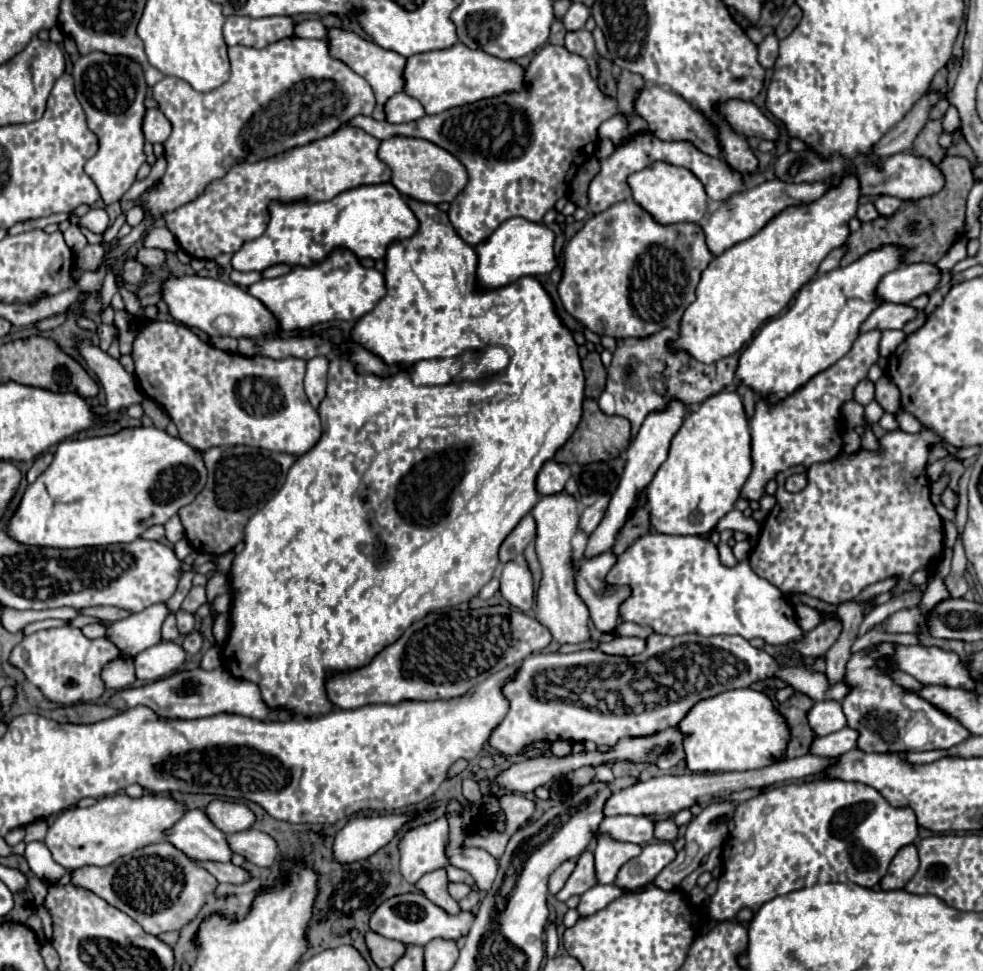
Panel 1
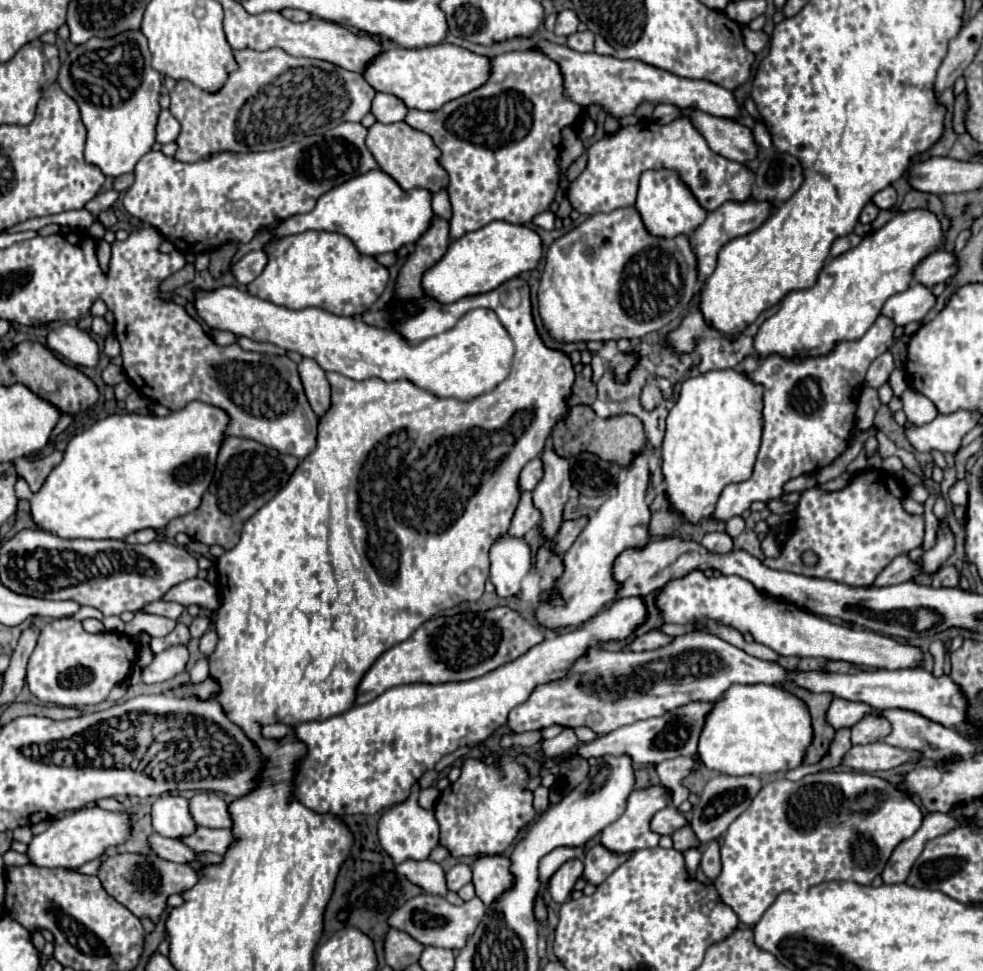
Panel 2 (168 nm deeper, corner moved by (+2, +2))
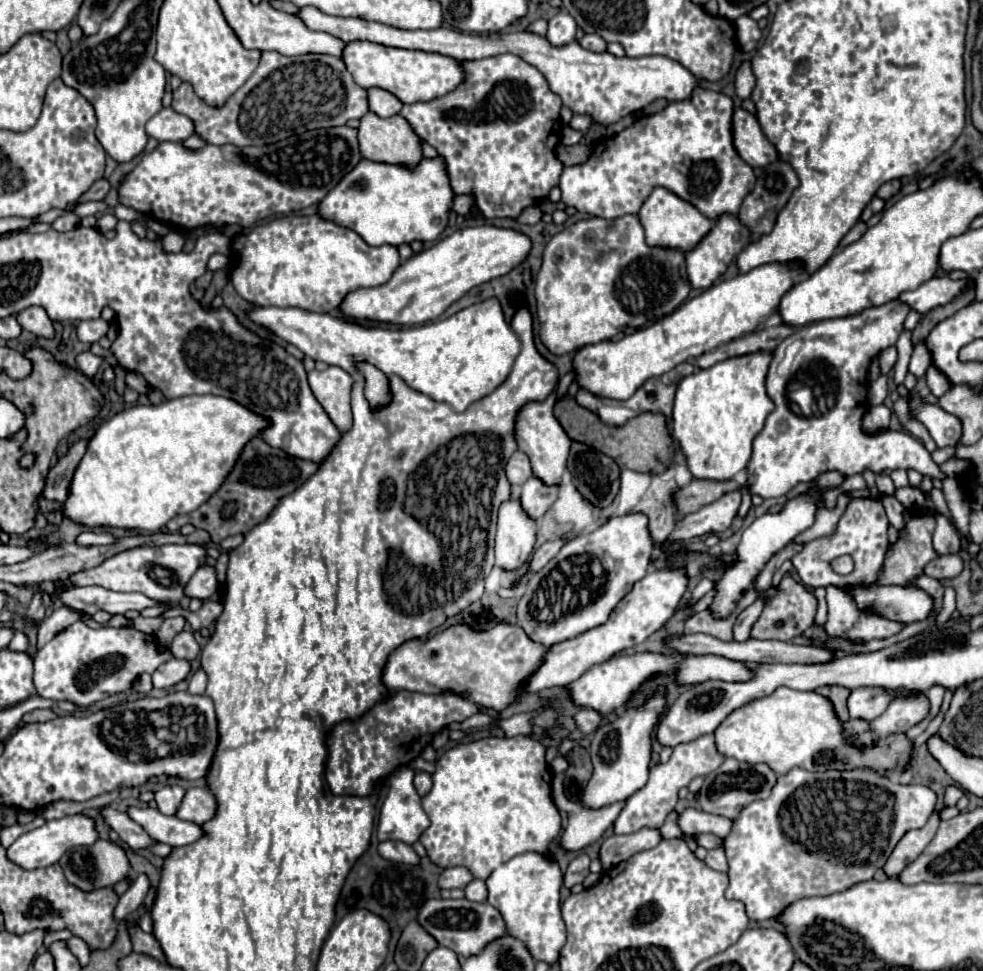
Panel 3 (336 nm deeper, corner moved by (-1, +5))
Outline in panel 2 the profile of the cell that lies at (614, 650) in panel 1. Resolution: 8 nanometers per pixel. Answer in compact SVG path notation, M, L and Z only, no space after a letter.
M654 630L654 632L648 632L644 636L638 636L634 638L630 644L628 644L628 650L634 650L634 652L640 652L640 650L658 650L662 646L668 646L674 638L660 632L660 630Z

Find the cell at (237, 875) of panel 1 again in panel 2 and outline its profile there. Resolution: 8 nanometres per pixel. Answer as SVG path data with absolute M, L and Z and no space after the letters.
M152 832L148 836L148 846L156 856L170 860L170 862L192 862L196 854L188 846L182 846L182 842L174 838L162 838L158 832Z

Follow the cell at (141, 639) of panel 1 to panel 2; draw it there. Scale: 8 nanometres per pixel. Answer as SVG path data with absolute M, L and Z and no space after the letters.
M190 578L178 586L174 586L170 592L166 592L164 600L174 600L178 604L196 604L202 610L216 612L220 606L220 596L218 590L208 584L208 580L202 578Z

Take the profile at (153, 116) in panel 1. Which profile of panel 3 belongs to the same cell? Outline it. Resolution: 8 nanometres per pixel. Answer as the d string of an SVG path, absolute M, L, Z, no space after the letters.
M171 107L161 109L155 117L147 121L147 135L157 141L183 141L193 135L193 121Z

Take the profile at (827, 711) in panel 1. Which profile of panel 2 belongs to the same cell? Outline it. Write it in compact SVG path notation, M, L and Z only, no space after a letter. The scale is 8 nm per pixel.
M834 698L828 710L828 722L838 730L838 728L850 728L856 722L860 722L864 716L868 716L872 708L864 702L850 702L842 698Z

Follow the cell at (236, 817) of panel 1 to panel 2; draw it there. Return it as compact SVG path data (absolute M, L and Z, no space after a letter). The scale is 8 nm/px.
M198 792L190 798L190 816L198 826L232 828L228 804L214 792Z

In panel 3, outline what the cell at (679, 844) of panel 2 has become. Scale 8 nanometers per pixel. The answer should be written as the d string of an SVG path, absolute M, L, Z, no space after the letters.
M711 833L693 835L693 839L697 841L697 845L701 845L701 847L705 847L705 849L715 849L715 847L719 847L719 845L723 843L723 839L721 839L721 837L717 837L717 835L711 835Z

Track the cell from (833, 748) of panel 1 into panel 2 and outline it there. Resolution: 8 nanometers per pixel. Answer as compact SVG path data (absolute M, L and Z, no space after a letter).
M872 712L870 716L862 718L856 726L852 726L852 744L870 744L870 742L880 742L892 732L890 722L878 714Z

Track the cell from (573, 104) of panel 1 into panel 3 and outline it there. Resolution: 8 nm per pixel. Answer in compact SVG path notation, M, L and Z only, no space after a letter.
M505 53L505 55L495 55L495 57L487 57L487 59L479 59L479 61L463 61L463 69L467 73L465 81L451 93L443 95L441 99L433 99L429 103L413 103L413 105L403 105L401 109L401 115L411 123L411 127L415 129L415 133L427 141L431 147L437 149L437 153L445 159L447 163L447 173L449 173L449 179L451 179L451 189L455 195L471 195L473 197L473 205L475 209L481 213L481 217L485 219L497 219L497 217L519 217L519 213L525 209L525 207L531 207L531 205L539 205L541 199L545 199L549 195L549 191L553 187L557 187L559 183L559 175L561 175L561 161L557 159L555 151L551 147L547 147L547 141L545 141L545 119L559 119L559 111L561 111L561 99L549 89L549 83L545 79L545 75L529 65L527 61L523 61L521 57L513 55L513 53Z

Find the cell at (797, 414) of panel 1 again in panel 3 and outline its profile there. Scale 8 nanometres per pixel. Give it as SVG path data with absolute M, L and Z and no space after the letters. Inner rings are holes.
M889 301L881 307L871 307L865 309L859 315L853 317L845 317L845 319L829 319L829 321L819 321L813 325L805 325L801 329L795 329L771 355L771 365L769 365L769 373L767 373L767 395L771 397L771 401L775 403L775 411L767 417L763 431L755 437L753 441L753 457L747 465L747 475L745 481L739 485L737 491L731 491L729 495L723 495L721 499L701 507L699 511L685 515L681 519L677 519L677 525L673 529L673 533L669 535L669 543L673 541L689 541L693 537L705 537L709 533L723 533L731 521L735 519L741 499L743 499L743 489L747 489L751 495L759 495L759 497L783 497L789 489L793 489L797 483L801 481L811 481L817 475L825 473L825 471L839 471L843 475L855 475L861 473L865 467L869 467L871 471L879 473L883 469L917 469L923 475L929 475L933 479L945 479L947 475L939 469L939 465L933 463L929 451L923 447L923 443L919 439L913 439L909 433L903 431L887 431L887 433L879 433L879 435L867 435L861 429L861 419L865 415L867 409L867 369L871 365L871 359L883 351L885 347L891 347L897 343L897 337L903 331L903 321L909 313L909 307L901 301ZM793 341L803 341L799 355L793 359L793 365L789 369L787 377L781 377L777 373L777 365L783 359L785 347L791 345ZM801 387L809 387L813 393L813 403L809 405L809 413L805 415L803 409L799 407L797 401L791 399L791 393L795 393L795 389Z

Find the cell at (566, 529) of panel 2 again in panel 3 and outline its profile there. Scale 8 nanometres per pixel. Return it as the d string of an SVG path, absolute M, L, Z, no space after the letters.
M559 537L559 539L547 541L547 543L543 543L539 549L535 549L533 559L531 559L531 571L543 569L543 567L557 555L557 551L559 551L563 545L565 545L565 539Z

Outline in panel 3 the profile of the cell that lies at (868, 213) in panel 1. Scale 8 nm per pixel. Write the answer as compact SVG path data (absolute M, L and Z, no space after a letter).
M873 197L873 199L869 201L869 205L865 207L865 211L863 211L863 215L861 215L861 221L869 221L871 215L883 211L883 207L885 207L885 201L879 199L879 197Z

